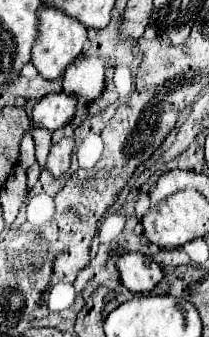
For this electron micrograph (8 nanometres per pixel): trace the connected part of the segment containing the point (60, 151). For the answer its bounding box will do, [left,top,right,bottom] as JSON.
[46,138,74,176]

